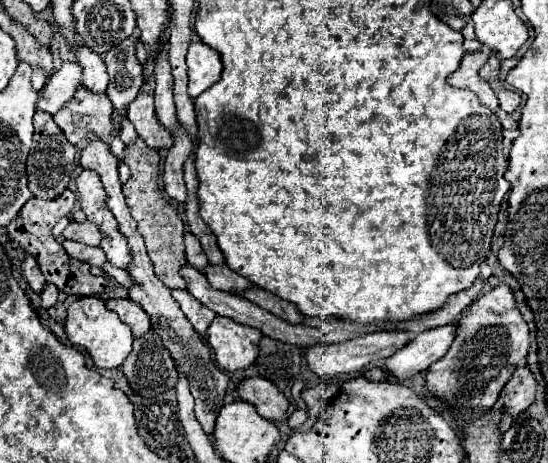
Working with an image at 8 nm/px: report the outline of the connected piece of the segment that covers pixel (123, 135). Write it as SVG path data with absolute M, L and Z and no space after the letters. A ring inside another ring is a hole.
M123 116L123 120L121 120L121 132L119 132L119 138L123 140L123 144L131 144L131 142L135 142L137 140L137 132L135 132L135 128L131 128L131 122Z

